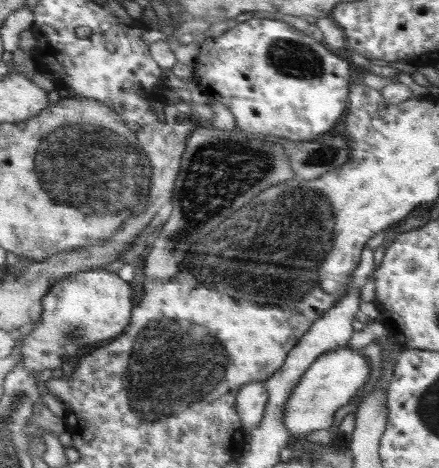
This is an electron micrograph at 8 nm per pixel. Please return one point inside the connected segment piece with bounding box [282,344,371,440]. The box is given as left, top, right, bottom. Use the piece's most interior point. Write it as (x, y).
(334, 377)

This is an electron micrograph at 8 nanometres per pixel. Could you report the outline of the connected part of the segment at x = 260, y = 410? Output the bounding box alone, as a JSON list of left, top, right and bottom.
[236,382,268,431]

